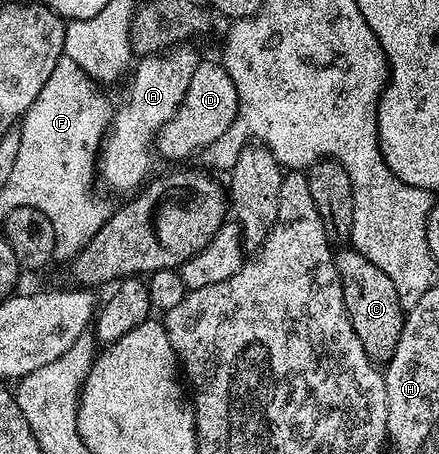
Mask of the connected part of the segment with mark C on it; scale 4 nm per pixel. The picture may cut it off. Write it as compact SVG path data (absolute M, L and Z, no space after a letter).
M346 249L338 250L337 272L343 285L343 297L347 305L347 313L351 317L351 325L367 357L378 365L388 364L390 357L395 353L395 347L399 345L399 337L403 333L406 312L399 301L399 293L395 293L395 285L391 285L391 277L379 269L379 265L371 265L367 257L363 257L357 251Z

